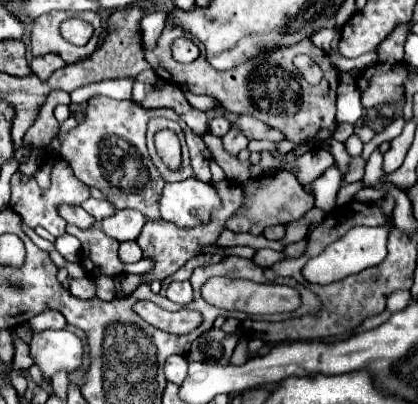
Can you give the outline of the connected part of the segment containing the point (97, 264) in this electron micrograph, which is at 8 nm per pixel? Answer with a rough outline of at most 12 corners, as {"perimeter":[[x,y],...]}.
{"perimeter":[[99,225],[67,233],[81,241],[87,275],[117,277],[145,273],[151,259],[123,263],[117,257],[117,241]]}

